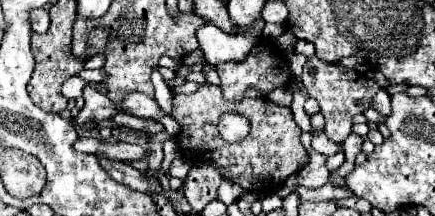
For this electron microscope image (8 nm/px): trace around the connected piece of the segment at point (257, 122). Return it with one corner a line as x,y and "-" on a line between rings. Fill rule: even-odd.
203,82
193,94
175,94
171,104
173,104
171,116
181,126
181,132
177,134
177,144
183,156
189,160
207,162
213,168
219,168
223,180
239,184
247,192
255,192
259,196
273,194
277,188
283,186
283,182
293,172
297,172
303,166
303,162
309,160
307,152
303,150
299,142
301,128
293,120
291,108
277,106
265,96
245,98
233,104
233,102
223,100
219,86
-
227,110
237,110
239,114
247,116
251,122
251,130
247,138
243,138
237,144
223,142
217,132
219,116

